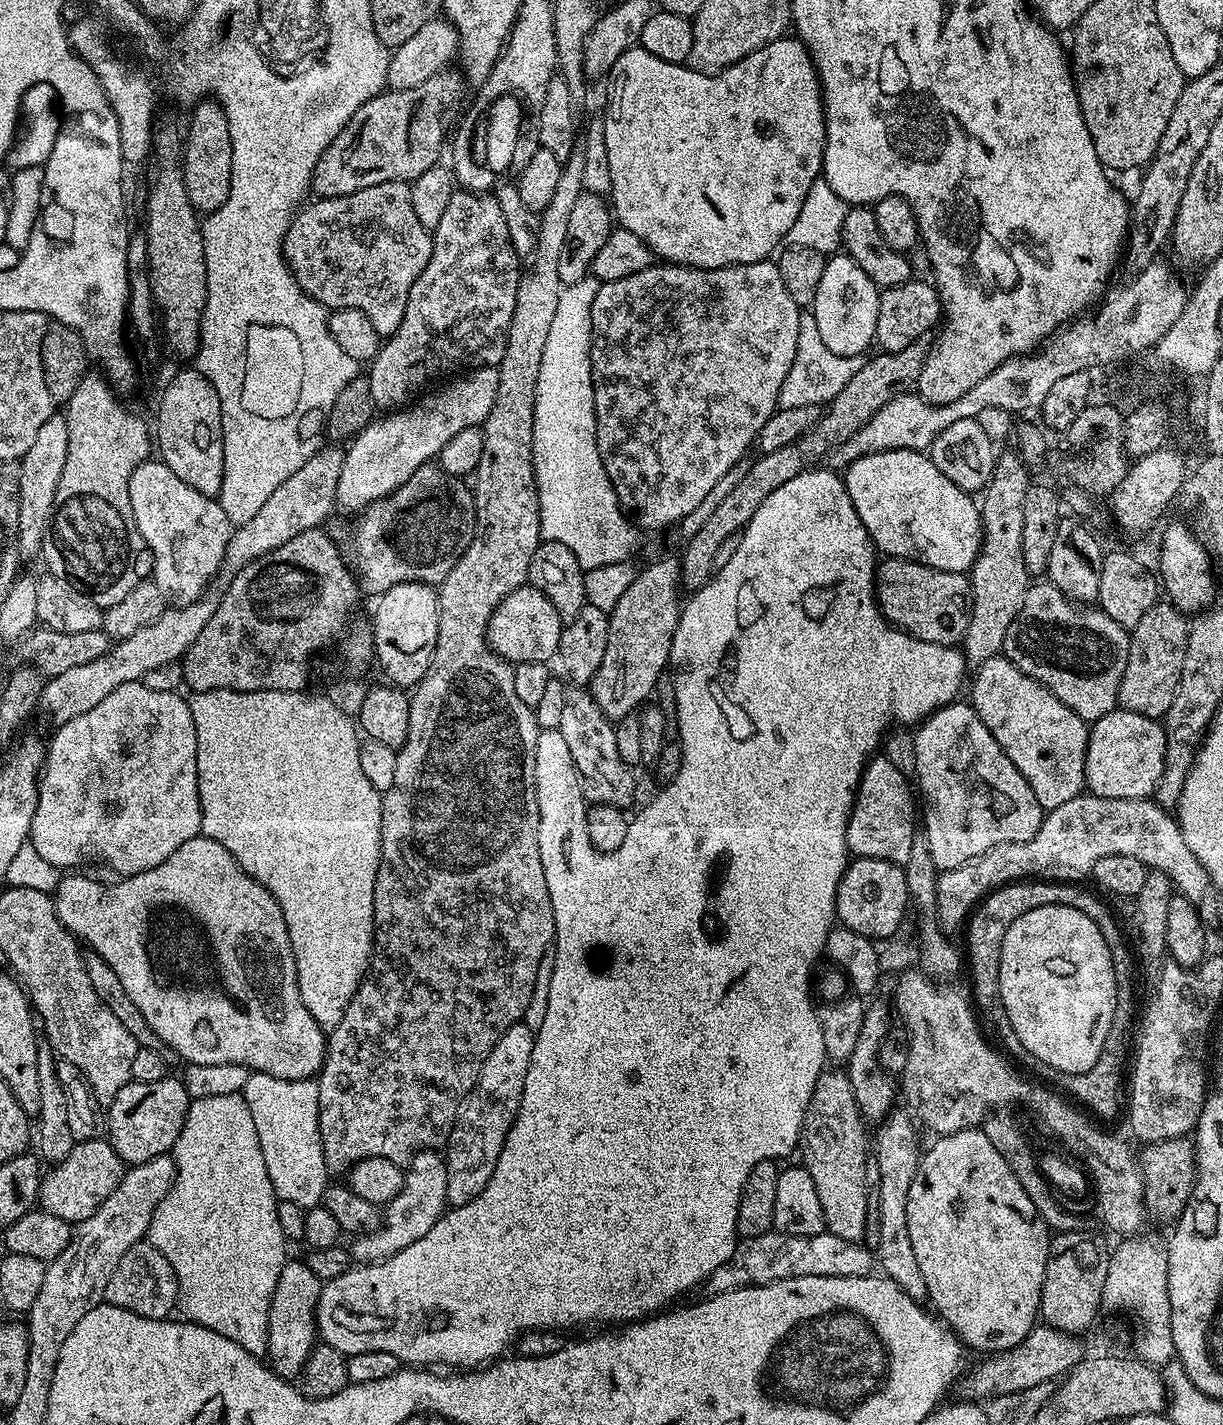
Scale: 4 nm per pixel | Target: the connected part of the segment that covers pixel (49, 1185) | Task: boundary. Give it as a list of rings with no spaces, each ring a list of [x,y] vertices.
[[[93,1138],[73,1143],[66,1158],[55,1161],[52,1168],[43,1173],[40,1181],[39,1207],[45,1212],[69,1222],[79,1222],[90,1218],[106,1198],[118,1186],[124,1177],[126,1165],[124,1159],[112,1149],[104,1138]]]

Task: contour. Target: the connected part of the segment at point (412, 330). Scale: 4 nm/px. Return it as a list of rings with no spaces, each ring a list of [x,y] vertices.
[[[471,190],[453,191],[441,221],[432,232],[430,262],[426,262],[426,270],[422,270],[414,286],[410,286],[402,326],[398,326],[396,333],[381,343],[380,351],[370,361],[369,368],[372,369],[367,369],[373,405],[377,409],[384,408],[380,410],[399,410],[411,405],[425,391],[423,388],[427,384],[435,385],[453,374],[467,374],[476,368],[500,365],[506,350],[510,318],[514,318],[514,302],[521,275],[522,260],[511,244],[506,220],[495,195]]]

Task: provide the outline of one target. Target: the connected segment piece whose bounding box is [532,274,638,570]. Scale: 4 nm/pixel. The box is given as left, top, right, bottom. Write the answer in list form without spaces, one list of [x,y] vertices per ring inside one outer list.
[[[589,274],[577,284],[569,284],[561,291],[558,298],[558,311],[554,313],[554,322],[550,322],[550,334],[546,337],[546,348],[542,350],[542,370],[538,370],[538,386],[534,398],[534,446],[532,447],[532,465],[536,475],[536,489],[538,490],[538,502],[540,503],[540,534],[544,540],[562,542],[574,552],[581,567],[584,570],[597,568],[598,566],[610,566],[629,559],[632,547],[636,544],[637,529],[630,523],[619,500],[615,496],[614,486],[603,466],[603,460],[599,457],[598,442],[596,441],[594,386],[592,385],[592,363],[590,362],[590,346],[592,345],[592,327],[590,326],[590,310],[594,306],[594,294],[598,294],[601,281]]]

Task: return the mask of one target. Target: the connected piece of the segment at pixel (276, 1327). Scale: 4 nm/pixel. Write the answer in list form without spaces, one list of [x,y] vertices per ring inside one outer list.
[[[287,1262],[282,1266],[282,1274],[278,1274],[278,1286],[274,1286],[274,1294],[270,1298],[268,1315],[266,1360],[273,1372],[288,1378],[299,1377],[306,1358],[318,1340],[316,1307],[320,1301],[321,1287],[322,1282],[318,1274],[300,1276],[300,1274],[292,1274]]]

